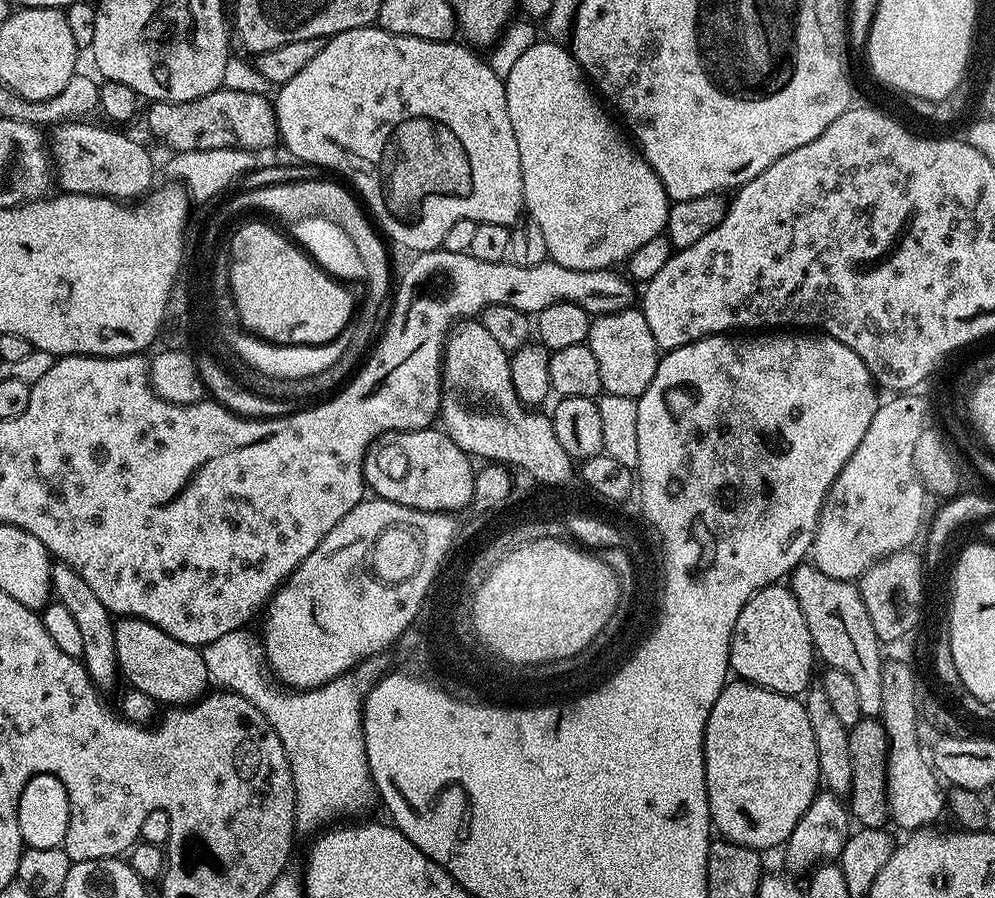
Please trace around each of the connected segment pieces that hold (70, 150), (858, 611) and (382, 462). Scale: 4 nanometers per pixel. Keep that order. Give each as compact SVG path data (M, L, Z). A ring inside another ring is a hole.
M61 123L51 129L50 159L55 183L61 184L64 192L108 196L121 202L139 201L154 184L151 154L124 130L99 128L94 123Z
M805 562L795 568L790 577L792 593L798 598L798 606L802 606L802 614L808 623L808 629L812 635L812 646L817 657L825 661L827 667L846 670L854 686L858 690L858 706L861 717L879 717L882 710L882 670L884 669L885 657L880 657L882 642L874 634L874 626L870 626L870 614L866 614L866 602L862 602L862 594L859 587L853 581L830 578L830 574L822 574L816 565Z
M439 427L387 432L364 451L364 482L373 497L423 512L460 514L473 503L478 476L472 473L472 464L473 457Z

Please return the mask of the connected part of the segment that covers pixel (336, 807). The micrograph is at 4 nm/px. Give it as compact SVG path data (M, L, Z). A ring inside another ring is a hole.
M241 630L222 634L222 638L214 638L214 642L205 644L202 651L206 670L213 685L230 692L237 692L239 696L246 698L264 715L266 722L274 726L274 734L278 734L278 738L283 742L286 758L290 762L290 774L296 791L297 829L301 833L312 831L315 833L321 826L331 825L333 823L331 820L335 816L362 811L367 806L368 799L373 799L374 796L374 785L364 745L364 697L367 689L373 688L385 674L393 671L393 653L379 652L376 656L366 658L349 672L343 672L338 678L317 688L289 690L274 683L266 667L261 641L257 637L255 640L250 633L251 631Z

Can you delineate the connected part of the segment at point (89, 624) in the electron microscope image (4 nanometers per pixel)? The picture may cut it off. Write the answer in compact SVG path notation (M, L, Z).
M59 562L52 566L52 591L55 599L76 619L82 637L82 663L88 671L88 677L97 689L112 688L118 681L116 666L116 651L114 650L114 630L116 629L114 617L111 612L102 606L102 602L90 586L86 586L82 576L76 570Z

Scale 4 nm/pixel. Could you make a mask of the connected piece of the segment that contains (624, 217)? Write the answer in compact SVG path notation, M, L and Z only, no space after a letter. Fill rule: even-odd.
M537 39L536 44L530 46L530 50L526 50L526 54L518 57L518 62L511 68L510 74L503 77L506 110L510 110L510 126L514 126L514 139L518 142L518 162L522 162L522 190L524 191L526 216L531 223L542 229L542 238L546 238L548 259L558 266L566 266L570 270L598 270L620 266L627 261L630 254L634 254L634 250L638 250L640 246L650 242L650 238L661 235L667 229L670 201L658 174L650 166L643 152L637 150L633 141L623 131L620 133L616 129L615 122L604 113L605 105L598 99L593 85L586 79L575 56L565 45L564 48L560 45L563 43L548 40Z

